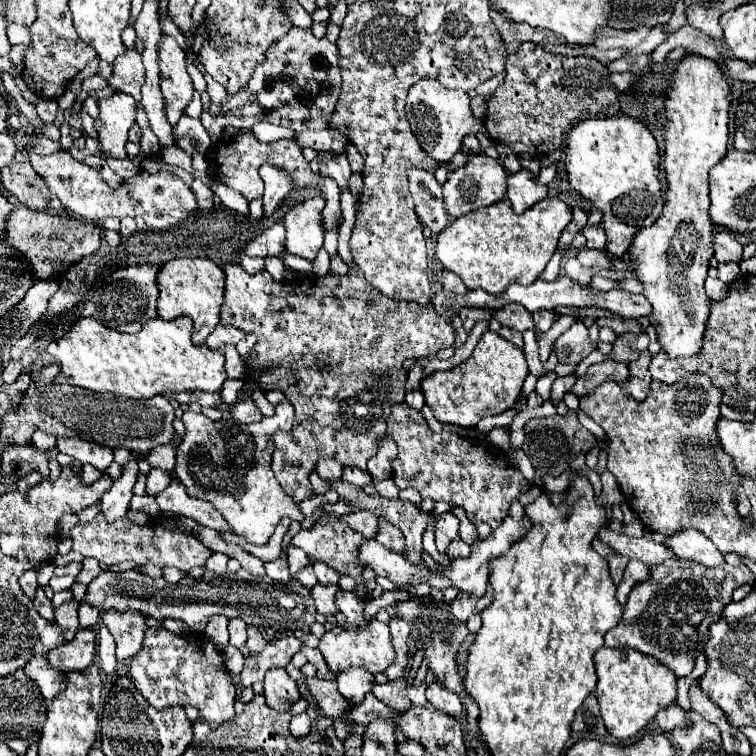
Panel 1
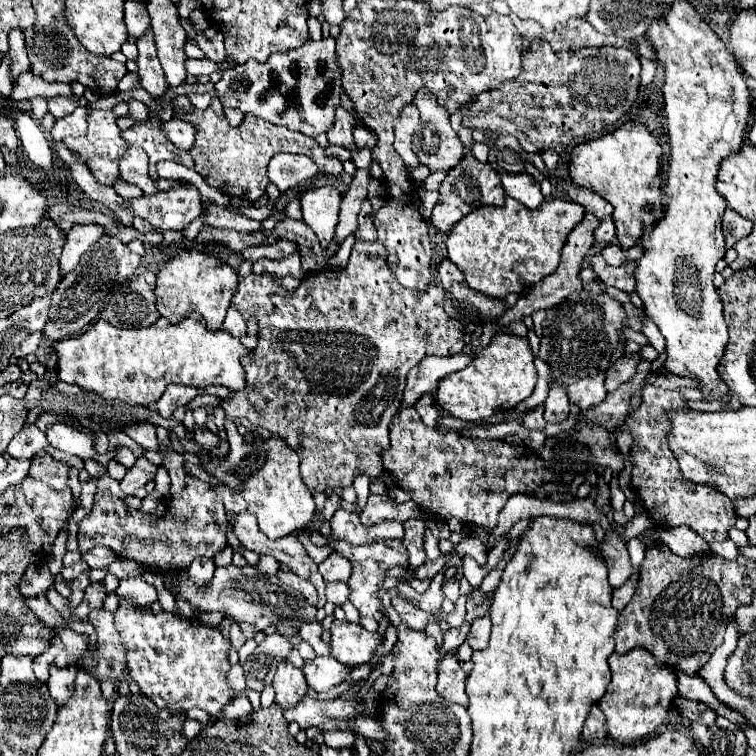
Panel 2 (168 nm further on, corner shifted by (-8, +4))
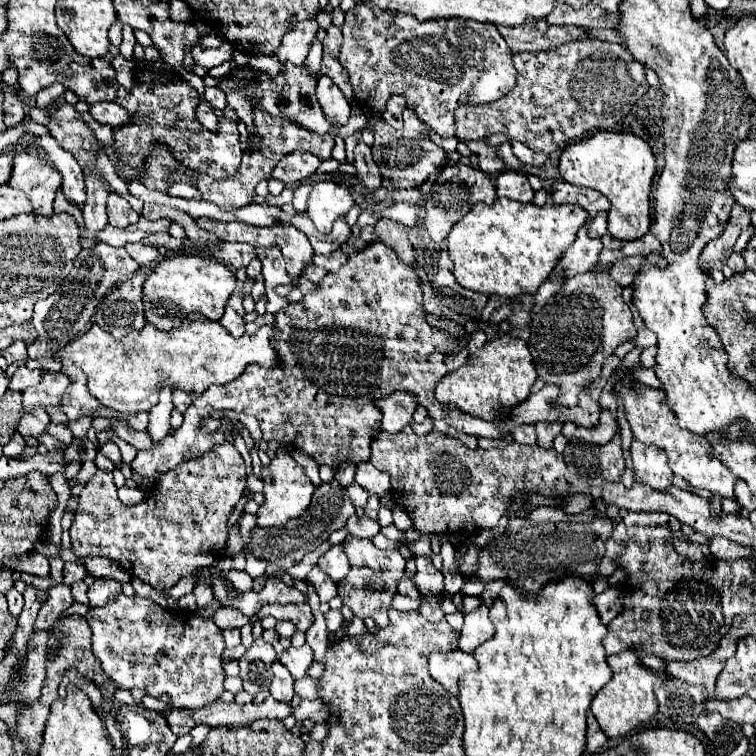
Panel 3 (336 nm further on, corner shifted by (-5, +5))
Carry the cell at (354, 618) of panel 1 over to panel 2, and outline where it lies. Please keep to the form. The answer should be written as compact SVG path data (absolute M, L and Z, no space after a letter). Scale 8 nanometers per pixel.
M338 581L338 583L328 583L326 585L326 599L334 605L342 605L348 601L348 595L350 595L350 589L346 583Z

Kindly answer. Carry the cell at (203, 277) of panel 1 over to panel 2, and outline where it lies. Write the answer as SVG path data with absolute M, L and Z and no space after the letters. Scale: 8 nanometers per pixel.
M186 251L170 259L156 275L156 309L170 323L180 323L190 313L198 313L204 317L208 329L216 331L224 323L236 285L238 275L230 265L222 263L218 257L208 253Z

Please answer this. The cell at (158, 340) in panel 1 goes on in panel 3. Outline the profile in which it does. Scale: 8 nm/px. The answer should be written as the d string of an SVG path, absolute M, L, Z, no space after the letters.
M185 318L183 326L169 332L145 324L139 332L133 330L123 338L113 338L109 332L93 324L85 334L61 348L57 358L63 366L79 366L87 374L87 388L103 406L135 414L139 410L149 412L157 404L159 392L165 386L183 390L195 400L207 386L229 384L241 376L247 364L265 368L277 366L277 356L269 342L271 332L271 326L261 326L253 336L243 334L241 338L233 338L219 322Z

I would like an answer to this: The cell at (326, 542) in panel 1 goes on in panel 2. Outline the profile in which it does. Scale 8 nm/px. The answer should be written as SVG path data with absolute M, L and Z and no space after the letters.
M388 539L388 541L376 541L372 545L352 545L346 541L332 541L332 547L336 553L342 553L346 559L352 561L352 577L348 579L348 587L350 587L350 603L358 609L360 615L372 617L378 623L382 623L386 619L384 615L384 607L382 607L382 599L378 597L378 589L382 587L382 581L386 577L386 571L390 567L406 567L408 565L408 551L404 547L402 541L396 539Z

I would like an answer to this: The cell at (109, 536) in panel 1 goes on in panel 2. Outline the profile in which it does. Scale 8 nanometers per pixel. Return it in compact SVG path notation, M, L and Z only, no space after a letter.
M188 475L182 503L158 505L152 513L130 509L108 489L98 489L90 513L78 523L78 545L80 553L94 547L108 547L120 559L132 559L148 569L168 573L188 569L196 557L214 557L218 551L222 551L228 545L226 529L222 497L216 495L208 483Z

